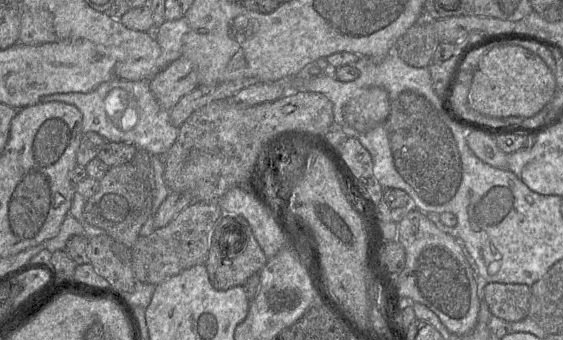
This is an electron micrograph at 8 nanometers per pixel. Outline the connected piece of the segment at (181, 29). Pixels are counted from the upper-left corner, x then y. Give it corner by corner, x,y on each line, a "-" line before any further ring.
184,17
175,21
165,21
154,28
153,36
161,48
161,56
157,61
157,71
178,59
182,53
183,36
188,32
188,23

